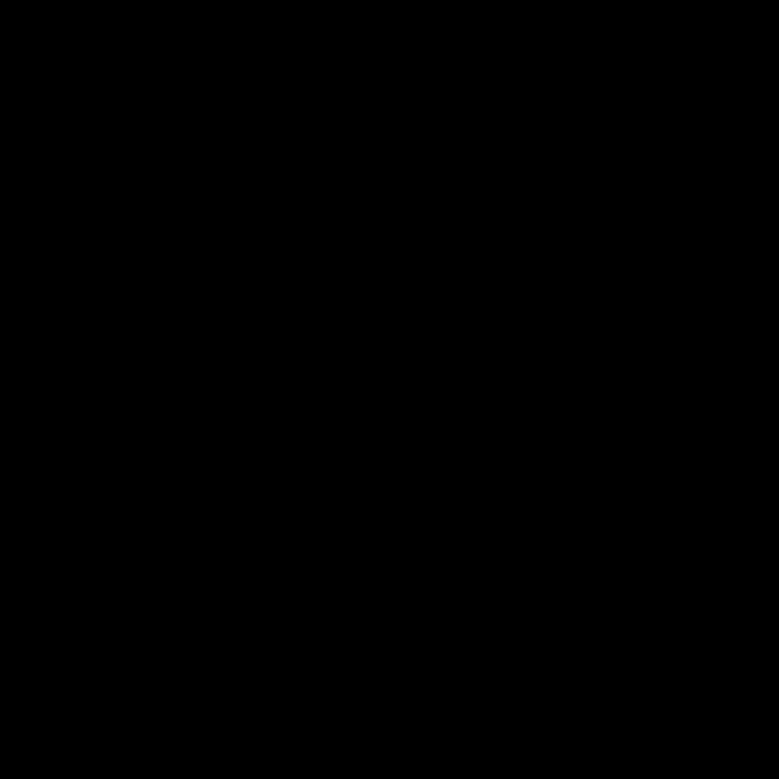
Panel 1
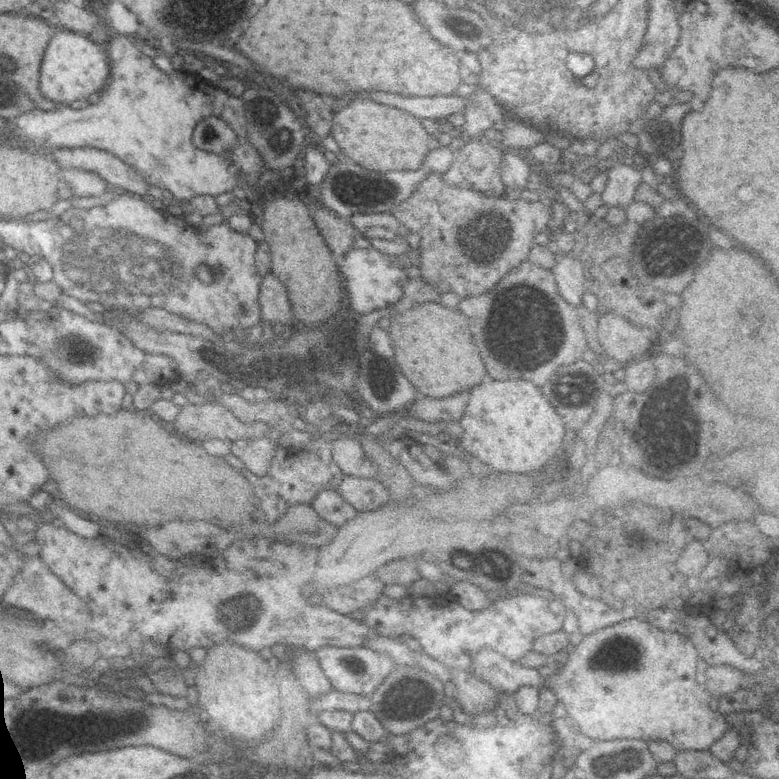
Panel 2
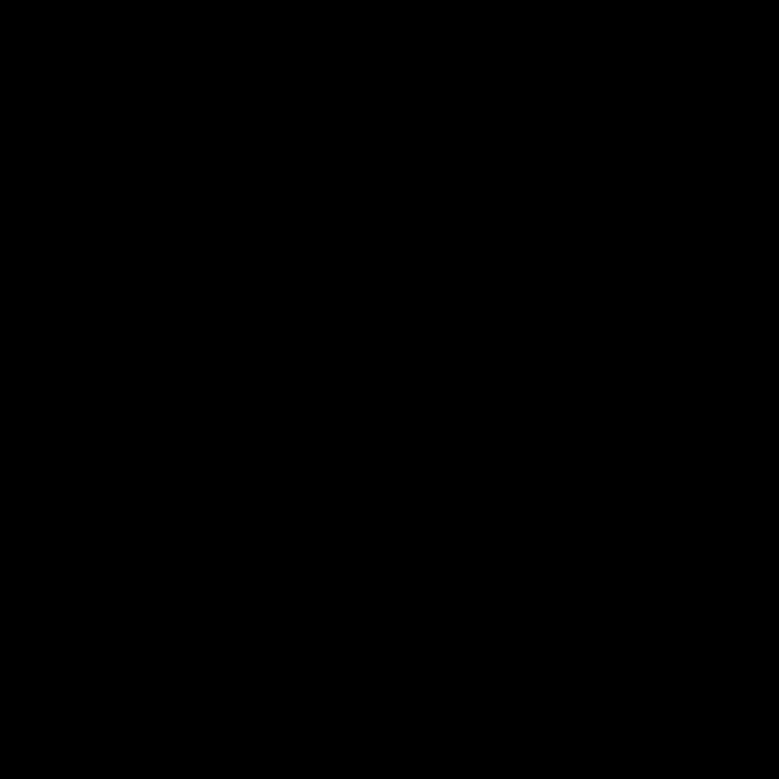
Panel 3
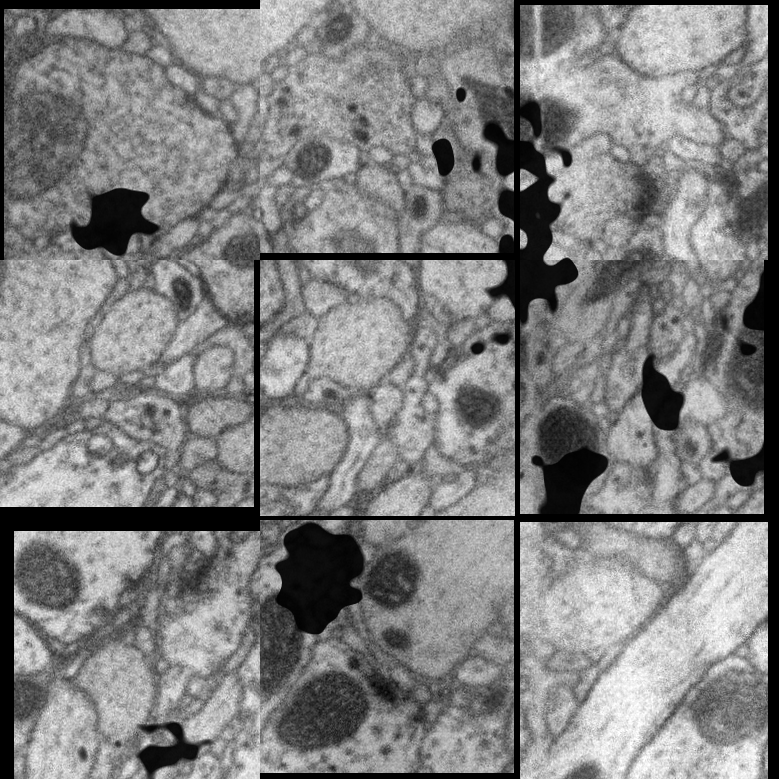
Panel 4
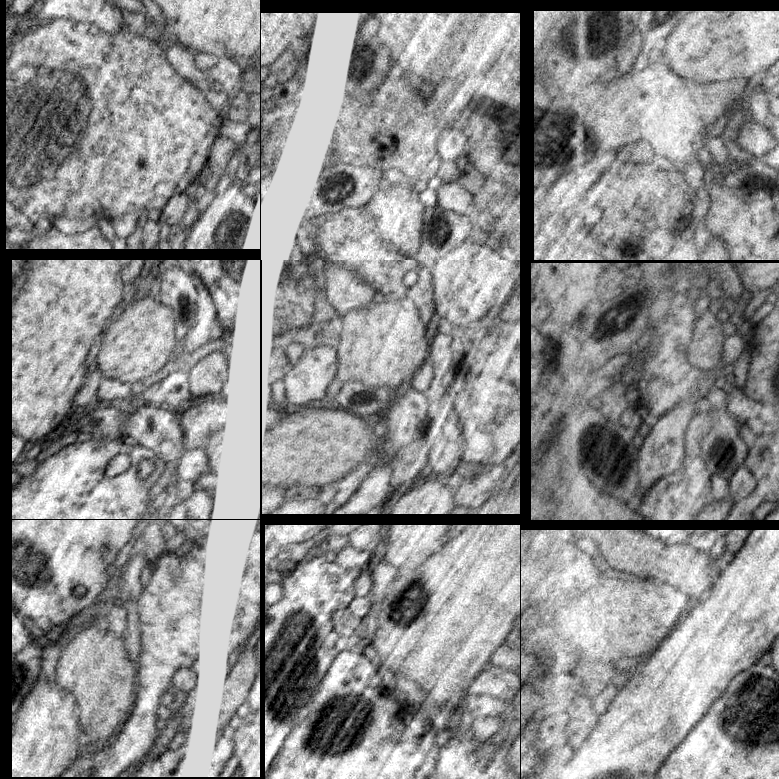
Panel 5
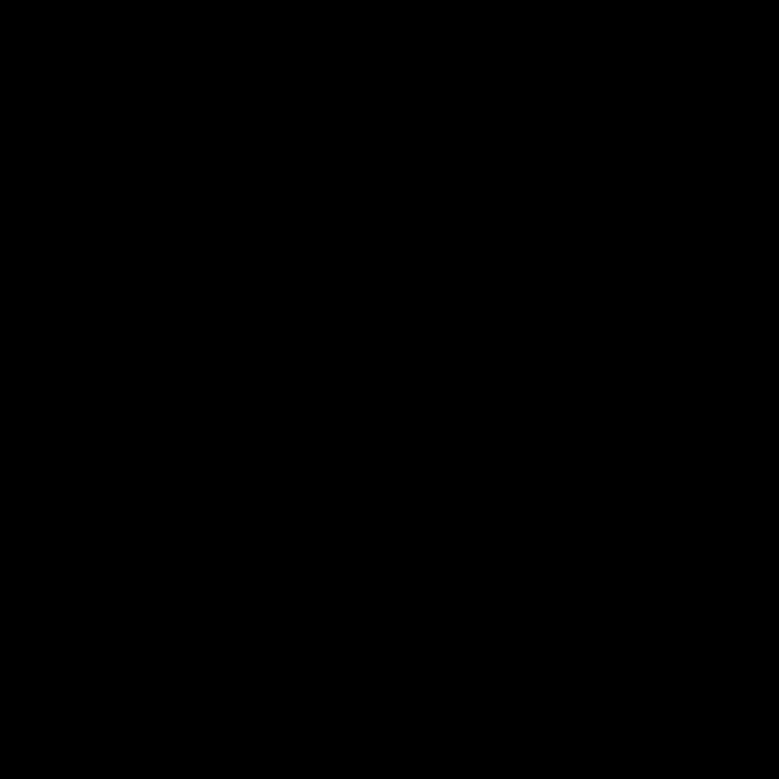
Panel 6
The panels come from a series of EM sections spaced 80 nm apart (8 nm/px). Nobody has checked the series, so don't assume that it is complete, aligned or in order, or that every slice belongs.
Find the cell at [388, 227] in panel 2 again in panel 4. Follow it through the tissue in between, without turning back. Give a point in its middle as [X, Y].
[213, 370]

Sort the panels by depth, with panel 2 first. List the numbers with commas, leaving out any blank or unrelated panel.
2, 5, 4

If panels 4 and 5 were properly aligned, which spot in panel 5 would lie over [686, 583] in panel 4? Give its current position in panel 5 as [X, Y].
[707, 593]

